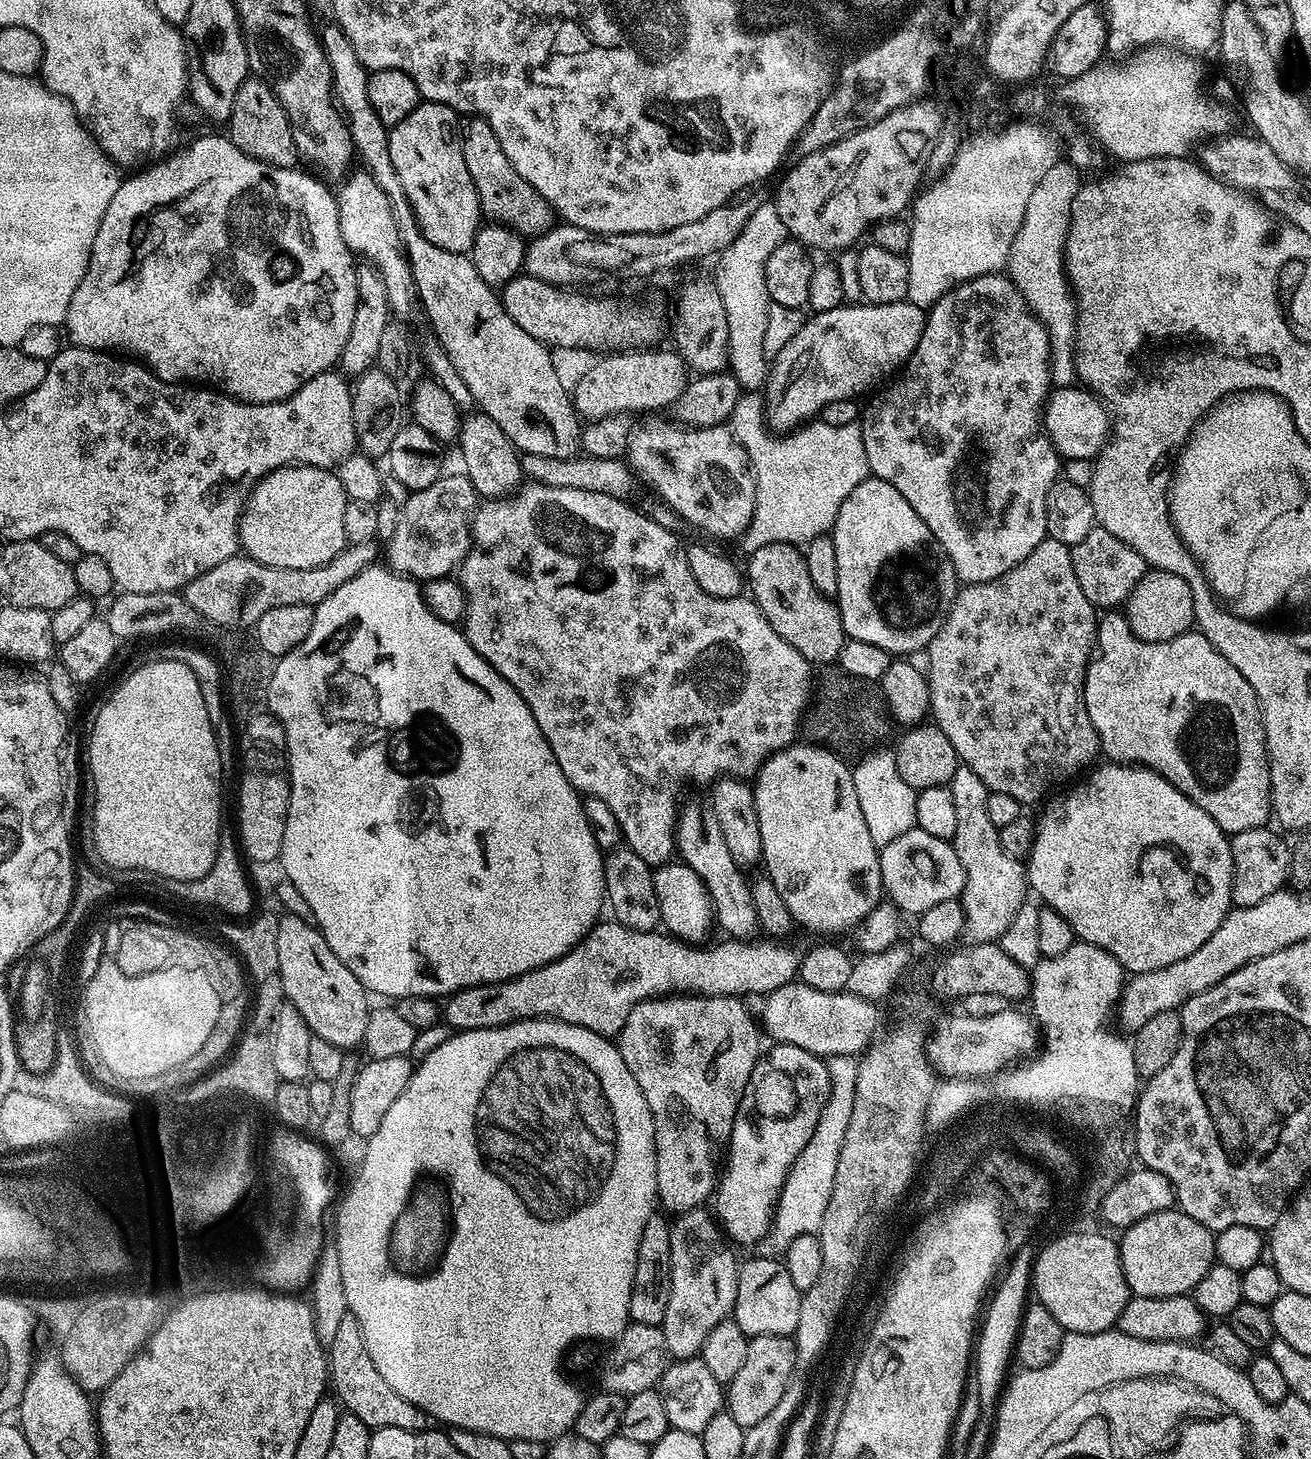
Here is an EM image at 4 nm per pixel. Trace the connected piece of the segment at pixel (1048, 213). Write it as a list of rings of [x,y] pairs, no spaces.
[[[1057,160],[1054,166],[1050,166],[1050,170],[1046,170],[1046,175],[1039,180],[1038,186],[1034,186],[1034,194],[1030,194],[1030,206],[1026,206],[1026,218],[1022,218],[1022,226],[1014,238],[1014,246],[1010,250],[1006,265],[1007,275],[1011,276],[1022,296],[1026,298],[1032,315],[1038,317],[1046,326],[1052,346],[1052,383],[1056,388],[1073,387],[1078,380],[1077,300],[1065,267],[1064,247],[1072,226],[1072,207],[1082,183],[1082,172],[1075,163],[1068,161],[1067,164],[1066,160]]]

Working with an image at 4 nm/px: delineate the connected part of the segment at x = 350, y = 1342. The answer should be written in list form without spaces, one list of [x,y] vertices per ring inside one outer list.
[[[351,1314],[342,1318],[338,1331],[334,1334],[332,1343],[327,1345],[326,1351],[330,1388],[331,1391],[336,1391],[335,1399],[342,1405],[347,1415],[358,1418],[358,1422],[362,1422],[369,1430],[397,1428],[398,1430],[422,1432],[429,1427],[430,1418],[427,1414],[418,1406],[414,1406],[414,1402],[406,1402],[406,1398],[396,1393],[382,1379],[382,1374],[378,1374],[374,1362],[370,1362],[370,1354],[366,1354],[362,1330]]]

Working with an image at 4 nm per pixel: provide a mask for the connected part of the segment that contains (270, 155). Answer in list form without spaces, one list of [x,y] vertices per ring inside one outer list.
[[[249,78],[238,86],[238,95],[234,98],[234,110],[226,122],[226,135],[248,156],[279,168],[297,167],[296,143],[286,110],[279,98],[272,93],[272,85],[267,80]]]

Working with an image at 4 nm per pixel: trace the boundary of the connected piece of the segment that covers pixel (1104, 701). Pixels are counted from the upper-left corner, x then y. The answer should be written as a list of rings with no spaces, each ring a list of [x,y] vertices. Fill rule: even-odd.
[[[1108,610],[1099,617],[1096,625],[1096,646],[1094,655],[1088,662],[1088,672],[1084,675],[1084,701],[1086,710],[1090,714],[1090,722],[1094,722],[1094,730],[1100,739],[1100,751],[1109,761],[1121,764],[1138,764],[1150,770],[1154,770],[1170,786],[1182,790],[1190,802],[1202,806],[1214,822],[1223,832],[1235,834],[1242,830],[1254,830],[1263,828],[1269,823],[1272,816],[1272,787],[1270,786],[1270,766],[1268,765],[1268,751],[1266,750],[1266,738],[1264,737],[1264,723],[1260,717],[1260,703],[1256,700],[1254,690],[1218,650],[1214,650],[1212,643],[1198,630],[1183,632],[1178,638],[1166,642],[1146,642],[1140,640],[1130,630],[1128,617],[1120,610]]]

